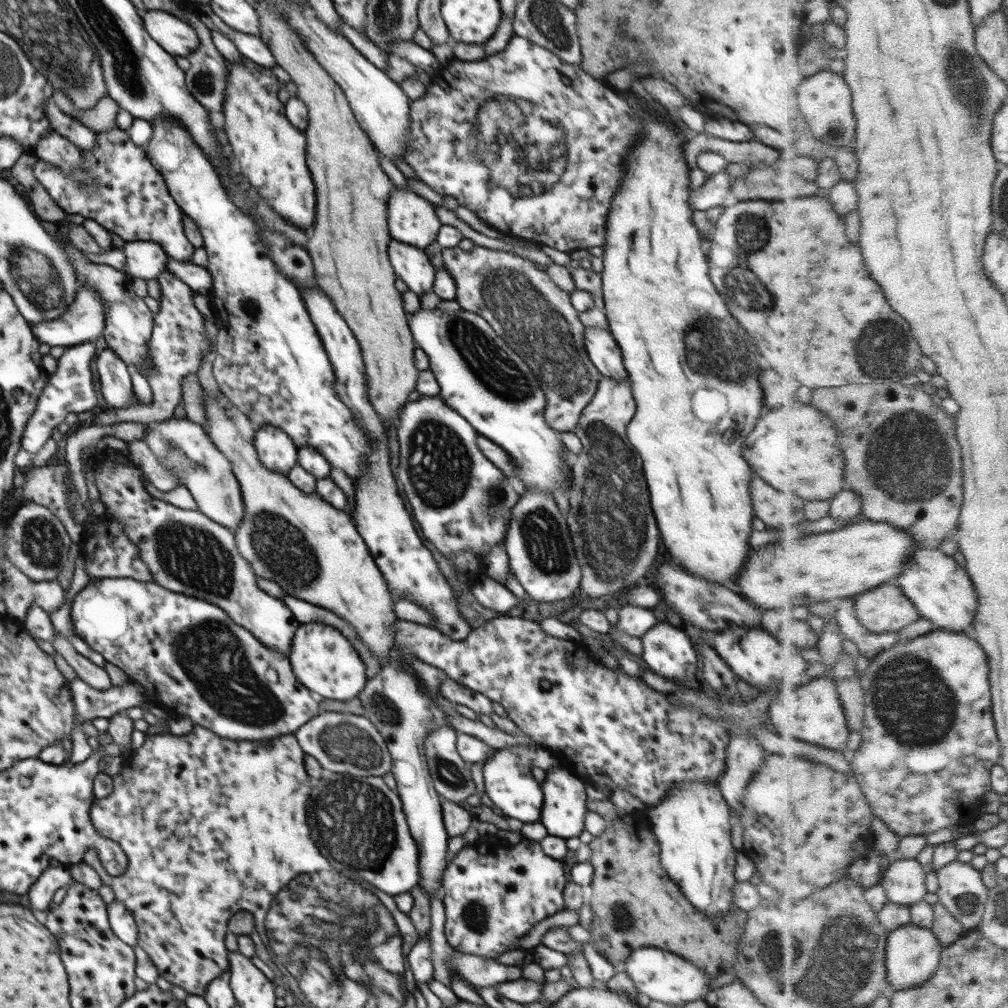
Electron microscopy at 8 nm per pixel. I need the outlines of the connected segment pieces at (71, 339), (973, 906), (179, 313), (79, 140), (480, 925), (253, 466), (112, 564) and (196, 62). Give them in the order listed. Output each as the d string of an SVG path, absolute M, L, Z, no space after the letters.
M82 284L67 311L56 320L31 324L31 331L34 338L40 343L46 344L48 348L52 346L71 347L88 341L95 341L98 337L103 336L105 324L106 307L104 307L104 303L102 303L101 298L97 295L97 290L89 286L89 284Z
M955 860L938 871L940 900L962 922L966 930L980 929L991 890L986 884L983 871L974 864Z
M169 270L157 276L160 283L161 296L159 312L153 316L153 331L149 340L149 361L151 370L144 374L150 383L153 398L152 404L133 404L130 407L116 408L112 404L101 412L97 421L90 424L108 426L119 422L141 422L146 425L172 417L176 407L182 403L181 383L188 374L197 373L202 366L202 356L212 356L211 342L205 333L204 318L194 306L194 292Z
M49 99L45 104L45 111L55 131L65 136L74 146L81 150L91 150L97 146L97 134L84 123L62 112L54 100Z
M485 836L481 838L481 842L464 845L463 848L454 856L453 860L447 864L447 867L443 872L443 879L441 885L444 887L444 906L445 906L445 927L444 934L446 940L457 950L461 952L468 952L474 955L480 955L488 959L495 959L498 955L505 953L506 951L513 951L518 949L517 942L524 936L530 933L530 930L534 928L535 924L538 924L544 918L553 915L556 912L560 912L565 909L565 902L563 899L563 890L566 884L566 872L564 871L562 861L556 860L551 856L548 856L541 850L541 845L538 841L531 841L530 839L522 838L518 844L505 846L498 846L492 836Z
M204 391L202 404L209 428L207 435L216 449L231 462L245 502L242 522L234 532L239 553L248 560L258 577L277 582L288 596L305 600L341 616L361 636L370 656L374 656L378 664L387 663L388 652L394 646L393 624L398 619L393 611L396 598L390 592L389 585L386 584L353 519L345 510L334 508L324 501L316 491L308 494L296 488L286 475L268 470L256 456L253 441L256 428L253 422L222 391L217 396L218 398Z
M103 515L99 517L100 528L95 534L87 533L86 545L81 549L85 558L89 580L101 578L131 578L143 583L153 580L153 574L141 559L136 545L125 535L119 520L112 520Z
M188 11L181 16L183 21L189 22L197 32L201 45L192 54L187 56L190 68L185 72L185 83L190 94L206 109L214 112L223 112L225 92L229 77L229 64L214 46L211 30L194 14Z

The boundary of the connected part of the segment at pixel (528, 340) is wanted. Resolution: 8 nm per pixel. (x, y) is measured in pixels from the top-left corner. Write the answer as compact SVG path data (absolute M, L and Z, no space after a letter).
M475 245L469 252L459 247L444 249L443 267L456 283L456 298L460 307L484 318L504 342L529 366L529 369L546 395L544 418L554 431L572 431L579 416L590 404L596 392L601 372L594 366L584 344L585 326L572 307L571 293L560 289L546 271L542 271L529 259L513 253L491 250Z

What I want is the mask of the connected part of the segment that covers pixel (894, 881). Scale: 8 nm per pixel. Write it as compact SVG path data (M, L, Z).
M915 858L893 859L882 884L893 903L910 905L926 898L928 867Z

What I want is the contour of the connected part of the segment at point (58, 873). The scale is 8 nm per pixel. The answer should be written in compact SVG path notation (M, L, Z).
M63 864L51 865L30 887L28 896L30 896L32 908L44 912L44 908L49 908L52 898L54 898L54 892L56 892L58 888L62 888L62 886L66 886L68 883L72 884L73 882L74 880L68 866Z

